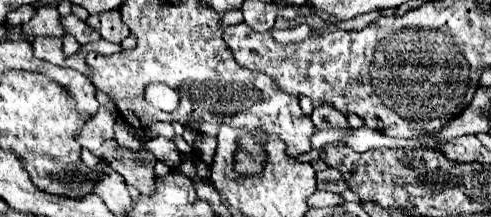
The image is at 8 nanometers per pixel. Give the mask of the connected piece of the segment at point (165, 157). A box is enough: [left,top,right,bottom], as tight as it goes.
[146,138,182,164]

